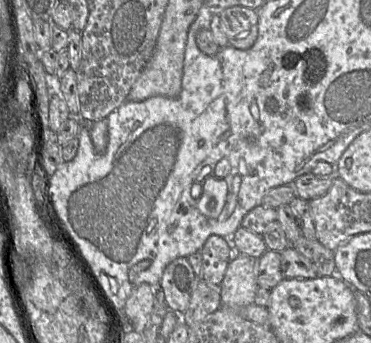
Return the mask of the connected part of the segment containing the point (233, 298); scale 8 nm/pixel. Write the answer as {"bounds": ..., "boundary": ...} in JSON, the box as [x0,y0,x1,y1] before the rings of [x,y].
{"bounds":[219,254,258,308],"boundary":[[[238,254],[226,269],[219,286],[222,305],[227,308],[239,308],[254,304],[257,284],[258,259]]]}

